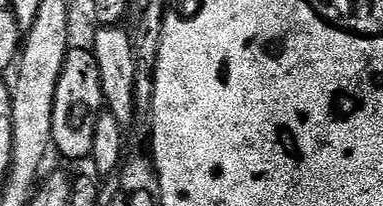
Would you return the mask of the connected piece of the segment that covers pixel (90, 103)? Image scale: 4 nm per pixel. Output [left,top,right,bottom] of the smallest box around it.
[53,48,105,160]

